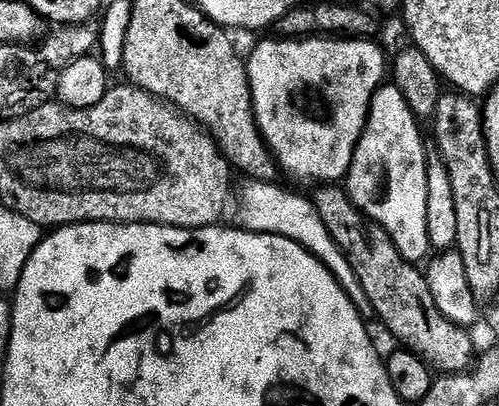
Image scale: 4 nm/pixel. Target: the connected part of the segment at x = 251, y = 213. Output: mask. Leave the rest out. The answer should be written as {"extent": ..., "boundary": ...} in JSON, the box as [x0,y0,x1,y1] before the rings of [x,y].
{"extent":[240,183,361,295],"boundary":[[[253,183],[245,193],[245,209],[241,213],[240,224],[251,233],[274,233],[276,237],[286,237],[292,241],[301,242],[304,249],[309,250],[318,261],[322,261],[337,278],[337,282],[345,288],[346,293],[357,295],[361,293],[361,284],[345,258],[345,252],[333,242],[333,237],[327,231],[323,219],[317,214],[316,204],[297,193],[288,193],[280,189],[277,183]]]}

